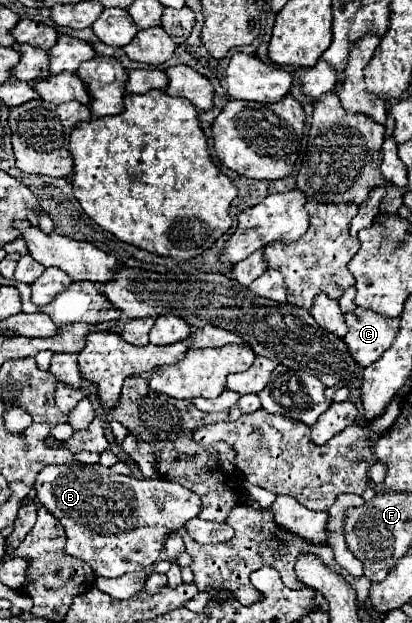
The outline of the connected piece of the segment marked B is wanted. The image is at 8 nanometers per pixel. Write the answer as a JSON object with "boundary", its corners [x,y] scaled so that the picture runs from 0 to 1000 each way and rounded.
{"boundary":[[[248,745],[112,748],[87,767],[87,790],[92,803],[160,851],[160,889],[214,902],[252,928],[369,909],[398,880],[403,857],[476,831],[490,815],[485,799],[427,774],[291,764]]]}

